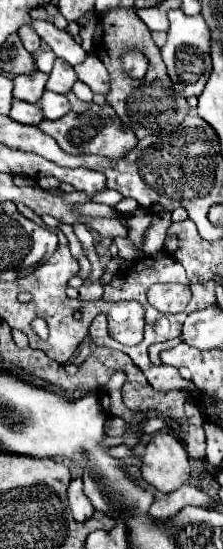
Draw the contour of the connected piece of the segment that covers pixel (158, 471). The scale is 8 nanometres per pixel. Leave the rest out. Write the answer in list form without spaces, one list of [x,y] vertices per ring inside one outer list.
[[[155,433],[141,459],[143,479],[161,493],[173,493],[189,479],[189,455],[179,439],[169,433]]]

